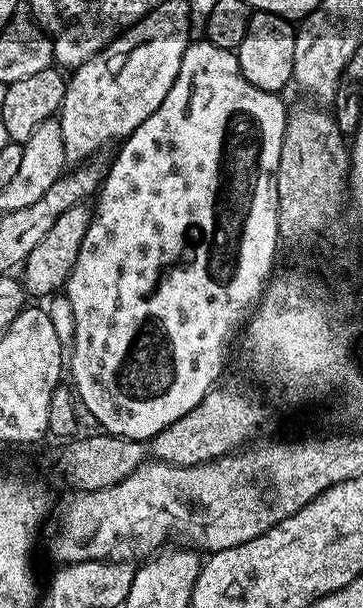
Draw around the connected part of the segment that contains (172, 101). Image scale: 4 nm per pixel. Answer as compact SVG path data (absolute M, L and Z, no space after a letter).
M207 40L189 41L178 76L170 92L166 92L166 100L162 100L160 107L129 138L119 143L120 151L116 158L114 154L111 159L104 184L98 191L90 228L86 228L86 236L82 236L82 248L78 248L78 260L66 287L74 310L70 382L79 405L88 409L89 416L100 425L97 427L101 431L145 442L147 438L158 436L162 428L170 428L174 420L182 420L182 416L186 416L186 412L190 412L190 408L199 404L221 381L220 373L228 362L228 349L234 346L234 339L241 333L246 319L273 277L276 246L281 245L278 232L278 156L282 156L282 136L288 119L288 110L282 99L280 94L254 88L254 84L240 74L240 62L233 51L218 48Z

